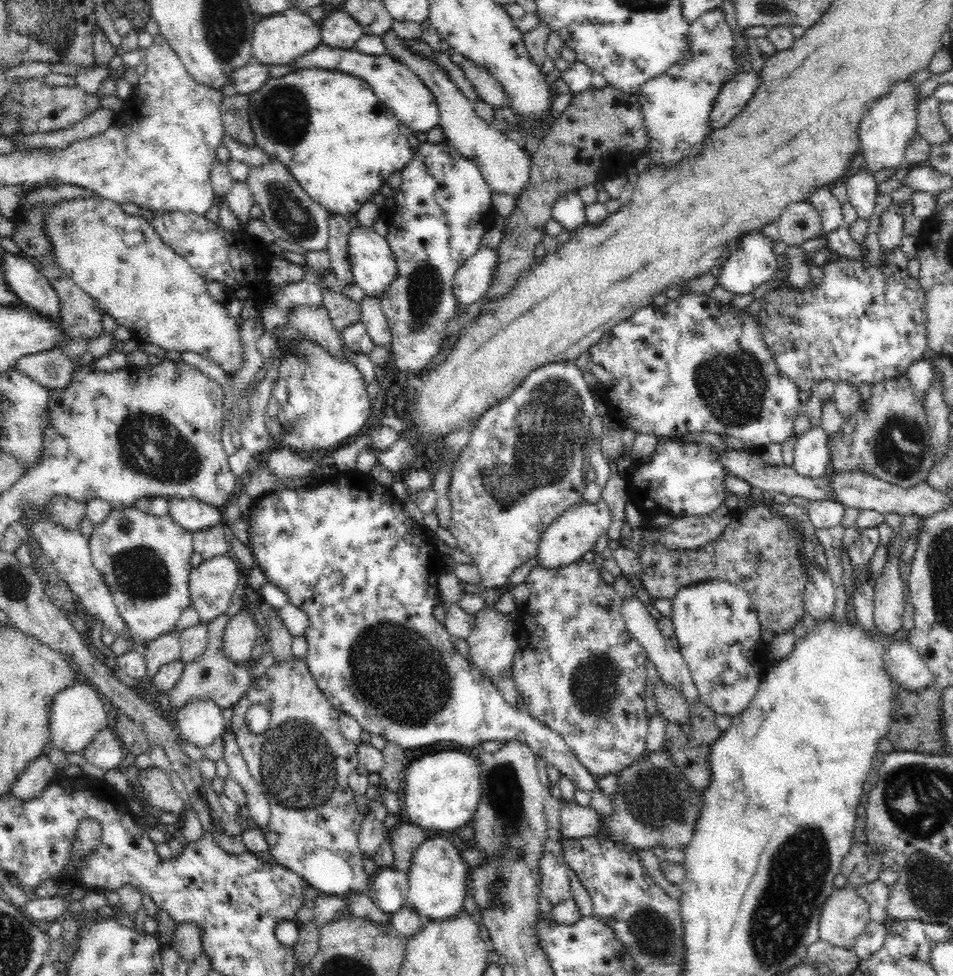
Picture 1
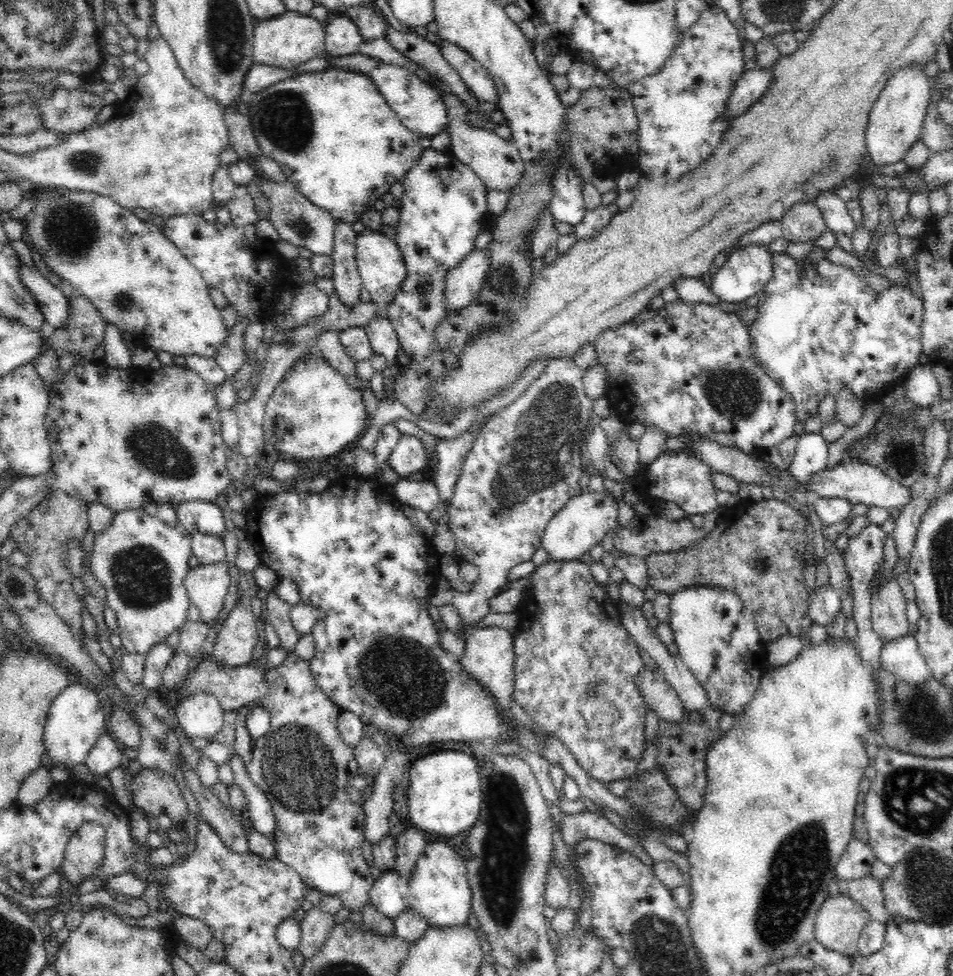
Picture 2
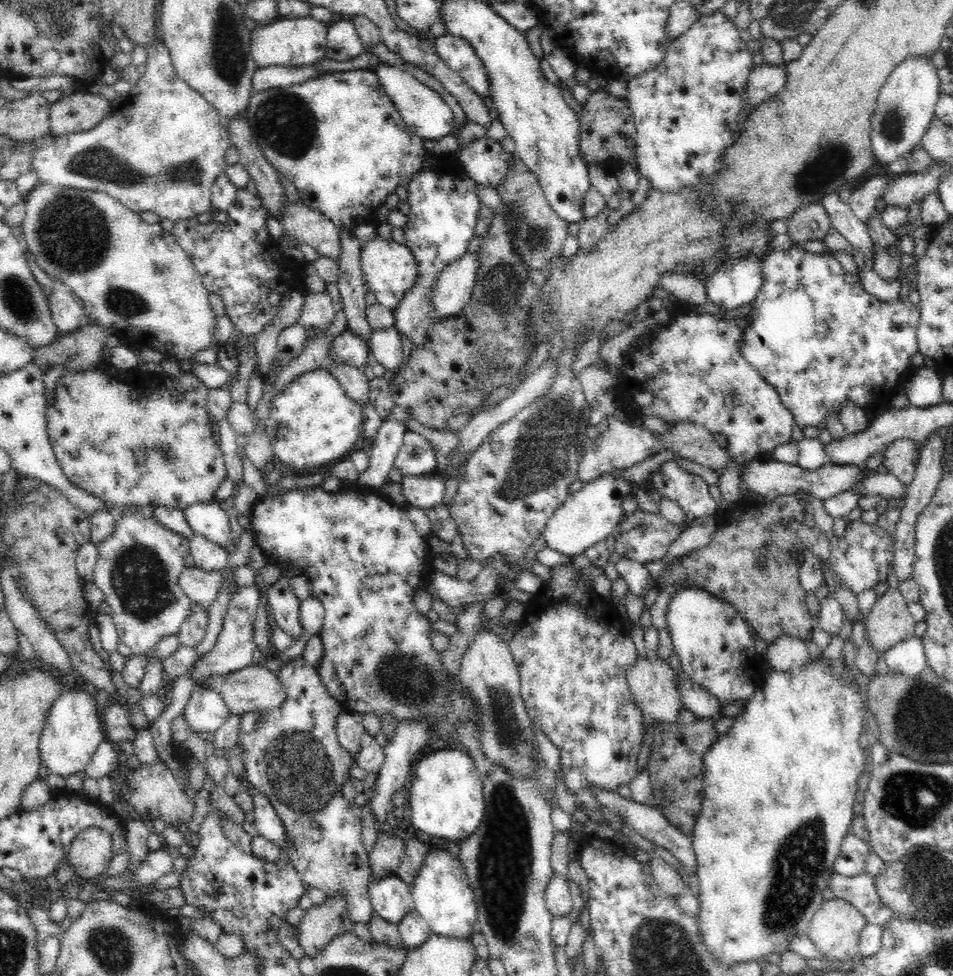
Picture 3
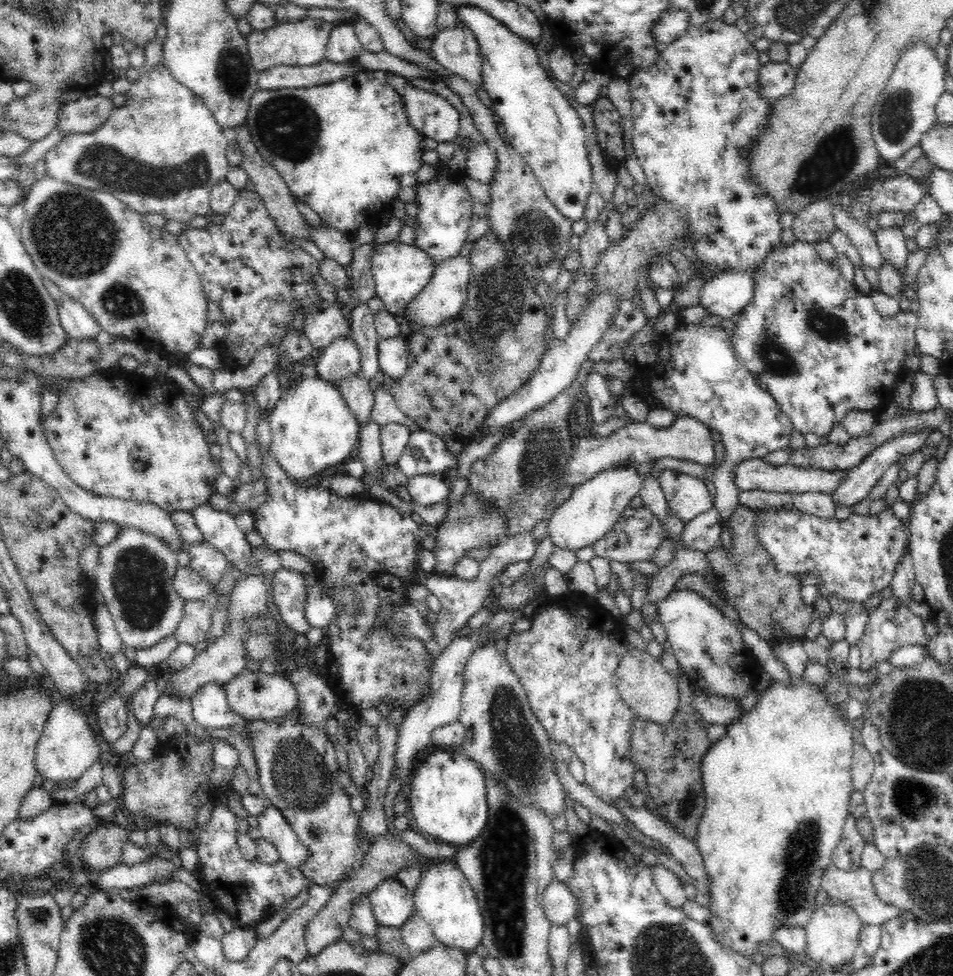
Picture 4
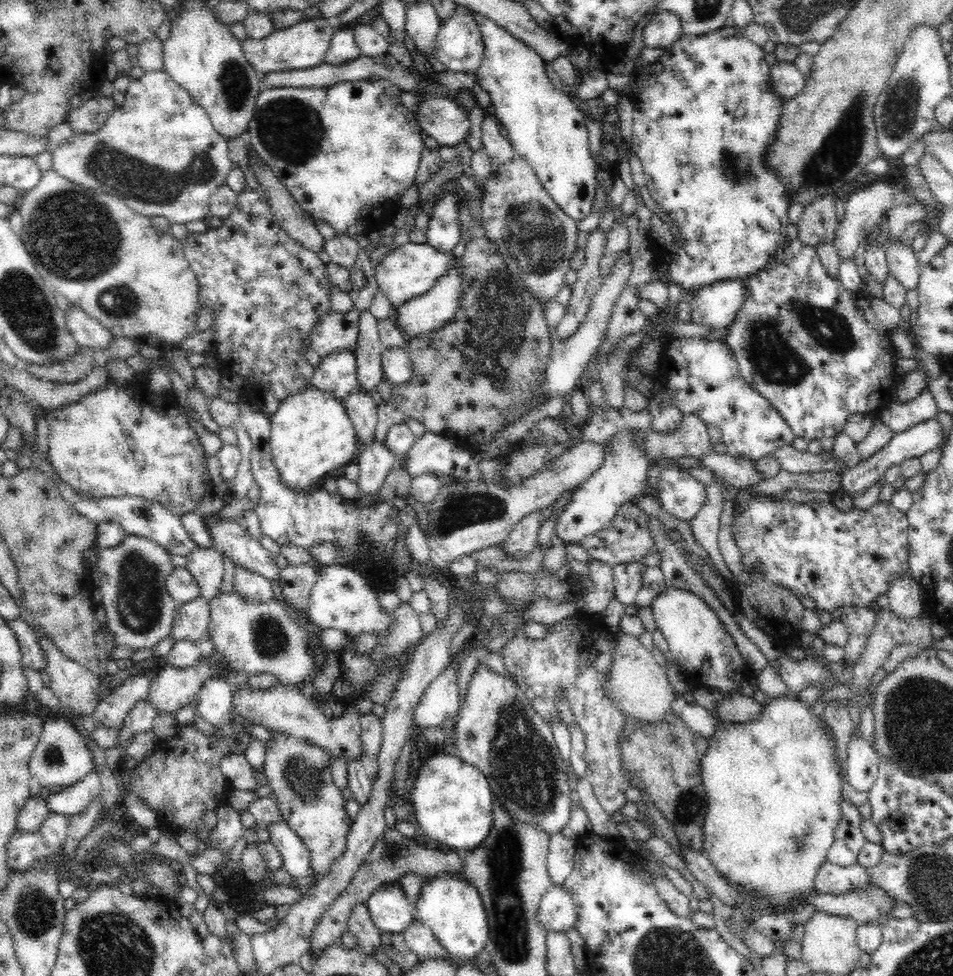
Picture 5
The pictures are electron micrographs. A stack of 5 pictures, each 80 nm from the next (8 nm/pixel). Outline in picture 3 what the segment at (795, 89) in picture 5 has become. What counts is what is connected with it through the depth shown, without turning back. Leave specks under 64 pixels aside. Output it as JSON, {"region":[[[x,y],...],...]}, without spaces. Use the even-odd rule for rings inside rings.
{"region":[[[756,65],[749,72],[745,89],[742,91],[743,99],[747,104],[759,105],[786,84],[786,75],[783,65]]]}

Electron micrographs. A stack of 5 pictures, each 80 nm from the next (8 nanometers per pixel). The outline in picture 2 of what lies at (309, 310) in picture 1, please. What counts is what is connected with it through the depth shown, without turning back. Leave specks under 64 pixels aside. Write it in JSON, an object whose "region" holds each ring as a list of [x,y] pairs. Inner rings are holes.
{"region":[[[328,330],[328,332],[322,332],[315,342],[315,349],[321,353],[321,355],[330,364],[334,365],[342,375],[346,376],[350,387],[356,387],[356,389],[362,390],[365,383],[357,377],[354,360],[348,356],[348,353],[342,348],[340,343],[339,332],[334,330]]]}

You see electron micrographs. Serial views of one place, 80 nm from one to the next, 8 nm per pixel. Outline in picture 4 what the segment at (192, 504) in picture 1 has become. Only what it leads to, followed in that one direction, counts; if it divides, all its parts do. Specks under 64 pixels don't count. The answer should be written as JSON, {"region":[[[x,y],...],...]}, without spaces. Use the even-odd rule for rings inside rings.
{"region":[[[206,504],[191,510],[199,532],[206,542],[226,555],[226,560],[235,566],[238,573],[266,578],[266,574],[254,567],[254,550],[246,541],[241,529],[236,526],[234,516]]]}

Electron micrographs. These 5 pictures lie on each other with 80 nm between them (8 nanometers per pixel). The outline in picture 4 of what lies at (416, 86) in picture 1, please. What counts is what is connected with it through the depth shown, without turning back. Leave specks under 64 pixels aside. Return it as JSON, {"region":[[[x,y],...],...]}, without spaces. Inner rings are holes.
{"region":[[[386,72],[387,81],[390,86],[399,94],[400,100],[405,108],[405,115],[408,117],[410,124],[425,138],[432,138],[438,142],[450,142],[458,136],[460,126],[460,114],[450,102],[442,96],[426,91],[410,83],[408,76],[400,75],[395,72]]]}

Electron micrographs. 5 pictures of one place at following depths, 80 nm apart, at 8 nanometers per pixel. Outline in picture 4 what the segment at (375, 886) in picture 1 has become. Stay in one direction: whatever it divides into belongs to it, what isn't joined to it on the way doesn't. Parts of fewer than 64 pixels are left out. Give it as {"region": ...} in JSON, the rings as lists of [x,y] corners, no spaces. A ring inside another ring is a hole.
{"region":[[[396,878],[382,881],[367,896],[378,924],[392,929],[399,929],[415,912],[413,894]]]}

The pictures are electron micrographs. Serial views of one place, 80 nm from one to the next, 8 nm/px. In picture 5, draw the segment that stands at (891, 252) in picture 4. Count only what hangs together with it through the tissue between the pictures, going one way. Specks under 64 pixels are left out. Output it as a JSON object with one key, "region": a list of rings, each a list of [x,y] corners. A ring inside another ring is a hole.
{"region":[[[892,237],[888,238],[884,252],[886,252],[889,272],[900,281],[907,291],[917,290],[920,264],[916,253],[911,248],[907,248],[900,239],[895,242]]]}

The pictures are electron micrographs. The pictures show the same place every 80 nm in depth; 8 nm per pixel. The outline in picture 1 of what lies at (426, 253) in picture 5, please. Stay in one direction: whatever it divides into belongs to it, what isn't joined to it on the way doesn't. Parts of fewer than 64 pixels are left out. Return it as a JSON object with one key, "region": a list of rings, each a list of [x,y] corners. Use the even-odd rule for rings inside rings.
{"region":[[[352,228],[348,237],[348,263],[350,263],[351,276],[356,286],[360,286],[366,295],[380,298],[381,294],[390,286],[397,275],[394,253],[386,241],[386,237],[377,234],[373,228]]]}

